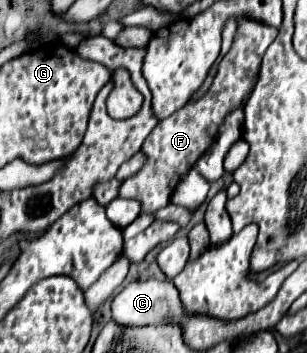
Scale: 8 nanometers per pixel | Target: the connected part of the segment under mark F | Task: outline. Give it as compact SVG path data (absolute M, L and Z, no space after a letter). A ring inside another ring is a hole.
M243 17L241 21L237 21L237 33L235 33L231 51L221 57L211 87L201 99L183 105L183 109L175 111L171 117L155 125L155 129L143 141L143 147L141 147L141 153L145 155L145 163L135 175L131 175L121 183L119 187L121 197L141 201L143 205L141 213L159 211L163 205L169 205L173 189L177 187L181 177L189 173L195 161L203 155L203 149L211 145L211 141L215 139L217 127L223 123L223 117L231 109L235 109L235 105L239 105L243 97L249 97L253 89L251 81L255 81L255 73L259 73L263 53L275 41L275 37L277 37L277 29L271 25L263 25L261 21L255 21L249 17ZM149 205L157 205L157 207L151 207L149 211Z

